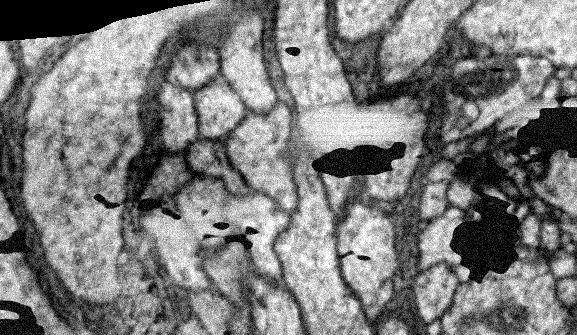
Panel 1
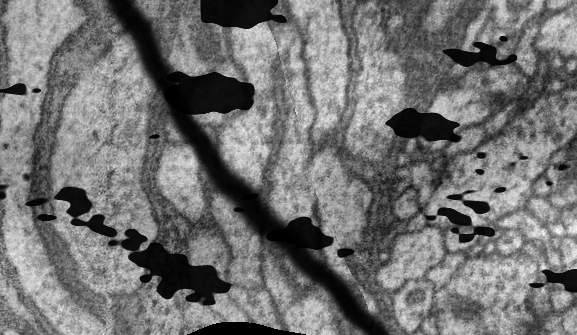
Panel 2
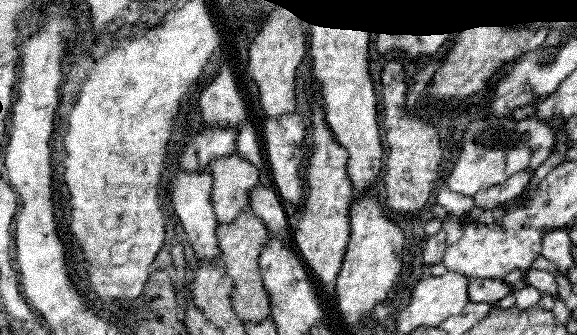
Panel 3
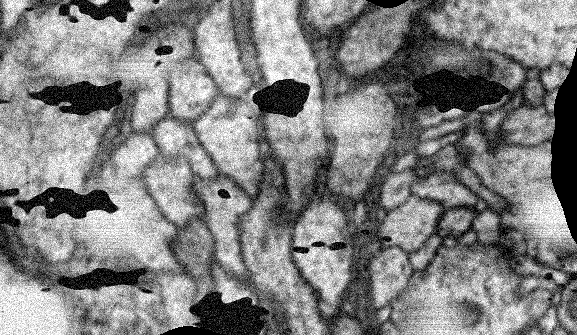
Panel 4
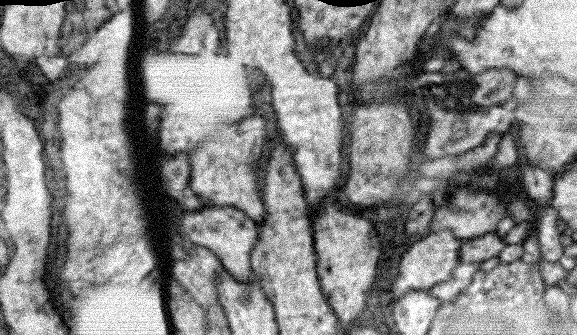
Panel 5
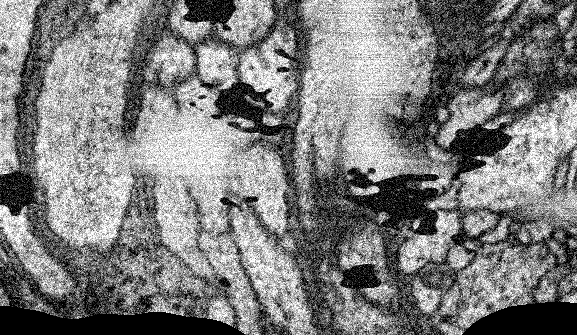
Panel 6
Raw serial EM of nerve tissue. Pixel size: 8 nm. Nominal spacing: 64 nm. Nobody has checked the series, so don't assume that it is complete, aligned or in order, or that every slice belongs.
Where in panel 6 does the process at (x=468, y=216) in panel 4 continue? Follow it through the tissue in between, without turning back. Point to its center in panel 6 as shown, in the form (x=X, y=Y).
(x=476, y=223)

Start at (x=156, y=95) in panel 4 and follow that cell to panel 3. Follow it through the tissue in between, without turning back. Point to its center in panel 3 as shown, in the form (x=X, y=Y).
(x=227, y=104)

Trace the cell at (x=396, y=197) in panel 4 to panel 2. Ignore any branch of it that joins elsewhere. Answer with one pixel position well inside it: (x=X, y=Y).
(x=406, y=206)

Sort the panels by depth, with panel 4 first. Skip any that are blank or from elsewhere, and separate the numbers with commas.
4, 1, 5, 3, 2, 6

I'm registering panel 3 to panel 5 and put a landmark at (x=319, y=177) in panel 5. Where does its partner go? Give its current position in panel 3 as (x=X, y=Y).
(x=366, y=188)

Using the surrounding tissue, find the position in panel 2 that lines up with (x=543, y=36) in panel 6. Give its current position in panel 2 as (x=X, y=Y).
(x=513, y=42)

